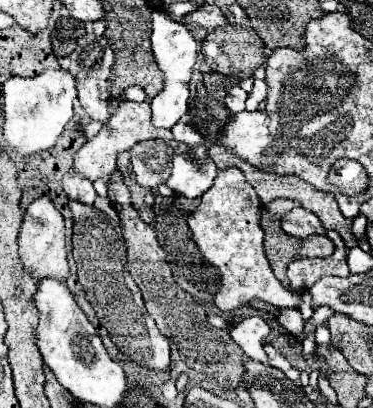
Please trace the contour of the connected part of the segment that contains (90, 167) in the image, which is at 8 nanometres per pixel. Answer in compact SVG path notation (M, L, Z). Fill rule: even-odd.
M123 101L115 107L111 119L107 121L107 127L101 127L101 131L91 137L75 155L75 163L73 163L73 171L85 175L87 179L95 181L99 177L109 177L113 171L113 165L117 161L117 155L121 151L127 151L131 147L135 147L135 143L147 141L147 139L165 139L171 141L173 135L169 129L157 129L151 123L151 107L149 103L133 103L133 101Z

